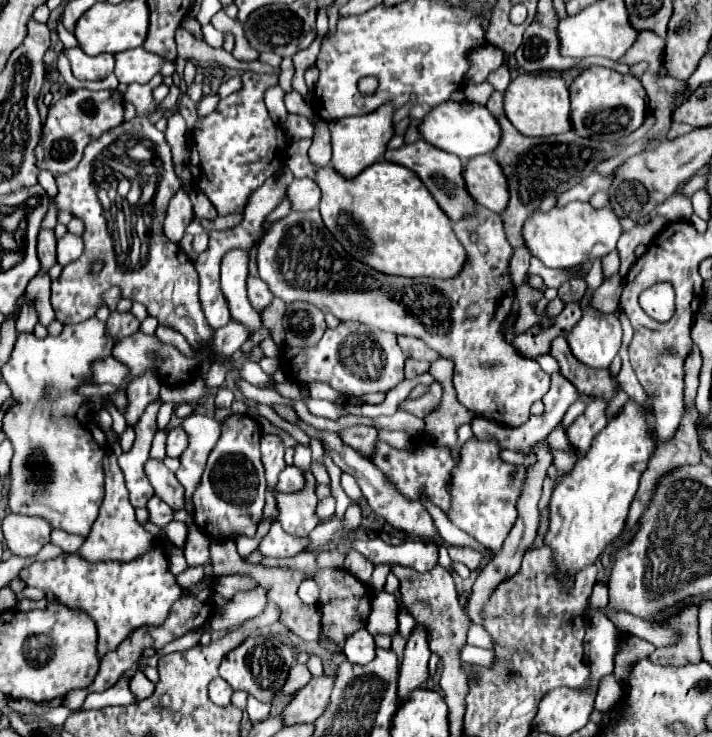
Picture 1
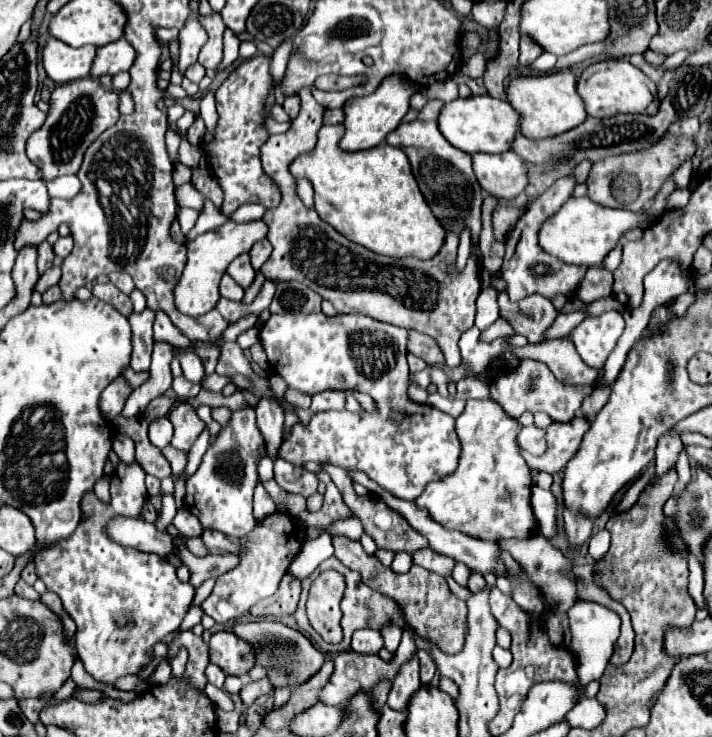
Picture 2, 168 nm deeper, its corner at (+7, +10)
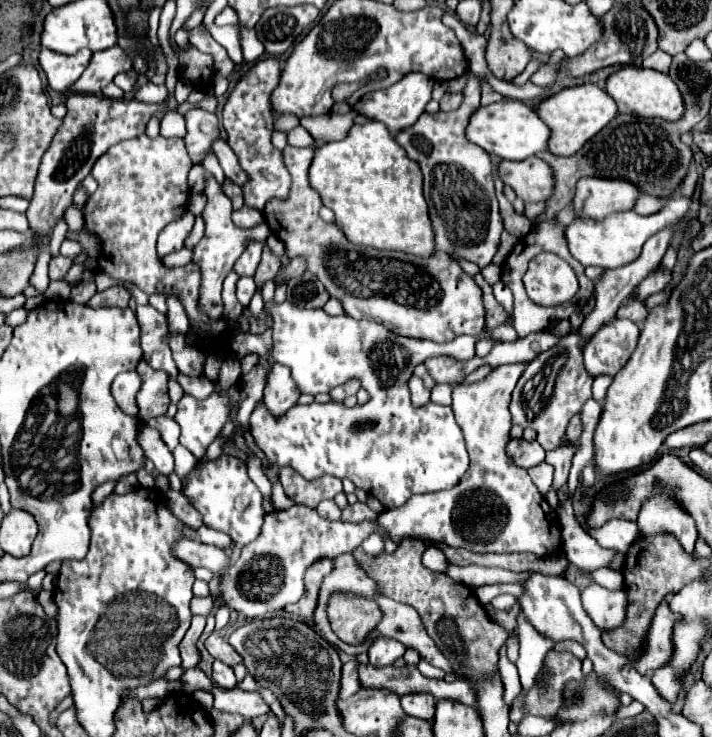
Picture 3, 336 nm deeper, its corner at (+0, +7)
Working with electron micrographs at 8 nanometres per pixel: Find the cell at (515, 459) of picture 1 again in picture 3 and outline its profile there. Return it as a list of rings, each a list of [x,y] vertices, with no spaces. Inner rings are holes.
[[[562,443],[558,449],[546,453],[546,463],[550,463],[554,467],[554,483],[552,483],[554,489],[560,489],[562,485],[566,485],[574,451],[576,451],[576,445]]]

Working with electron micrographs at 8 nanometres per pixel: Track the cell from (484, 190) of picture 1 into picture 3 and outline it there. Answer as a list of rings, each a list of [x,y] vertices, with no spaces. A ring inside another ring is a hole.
[[[528,157],[524,161],[502,161],[500,177],[526,203],[548,201],[554,191],[552,167],[540,157]]]

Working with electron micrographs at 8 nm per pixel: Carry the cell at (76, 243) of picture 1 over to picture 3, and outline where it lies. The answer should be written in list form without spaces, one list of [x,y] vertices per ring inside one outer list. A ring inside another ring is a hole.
[[[64,239],[62,247],[60,247],[60,253],[62,253],[64,257],[76,259],[76,257],[82,253],[82,245],[80,245],[78,241],[74,241],[74,239]]]

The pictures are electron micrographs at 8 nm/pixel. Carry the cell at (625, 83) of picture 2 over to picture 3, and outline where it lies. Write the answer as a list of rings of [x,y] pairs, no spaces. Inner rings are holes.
[[[624,67],[622,71],[616,71],[608,77],[606,91],[616,101],[620,113],[638,117],[658,117],[664,121],[678,121],[684,115],[684,101],[680,97],[678,85],[670,79],[670,75],[654,69]]]

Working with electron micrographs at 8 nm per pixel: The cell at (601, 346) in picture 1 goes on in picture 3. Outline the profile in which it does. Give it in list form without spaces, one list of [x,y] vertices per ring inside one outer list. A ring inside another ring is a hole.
[[[616,319],[602,325],[584,349],[586,371],[592,377],[610,375],[614,377],[630,359],[636,349],[640,329],[628,319]]]

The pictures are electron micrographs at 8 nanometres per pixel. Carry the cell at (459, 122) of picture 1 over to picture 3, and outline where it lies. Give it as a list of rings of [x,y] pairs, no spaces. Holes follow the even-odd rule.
[[[500,101],[488,107],[480,107],[472,113],[470,123],[466,127],[466,137],[472,143],[480,145],[486,153],[494,153],[510,161],[522,161],[536,153],[548,151],[550,135],[550,127],[538,117],[534,109],[530,109],[522,101]]]

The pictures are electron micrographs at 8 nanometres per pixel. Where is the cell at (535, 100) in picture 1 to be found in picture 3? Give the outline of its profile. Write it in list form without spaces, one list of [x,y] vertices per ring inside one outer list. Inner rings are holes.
[[[592,83],[568,87],[564,91],[560,91],[558,95],[542,101],[536,107],[536,111],[542,117],[542,121],[548,123],[548,127],[552,129],[550,151],[554,155],[562,155],[562,157],[568,157],[568,155],[580,151],[588,139],[592,139],[600,129],[604,129],[604,125],[608,125],[618,115],[618,109],[616,109],[616,103],[612,101],[612,97],[608,97],[606,91],[602,91],[598,85],[592,85]]]

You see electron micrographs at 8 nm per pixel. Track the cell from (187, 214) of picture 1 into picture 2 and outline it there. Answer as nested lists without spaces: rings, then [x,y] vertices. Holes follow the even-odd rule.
[[[177,164],[175,170],[173,170],[173,184],[175,184],[175,188],[179,188],[181,184],[185,184],[189,180],[191,180],[191,170],[187,166],[183,166],[183,164]]]

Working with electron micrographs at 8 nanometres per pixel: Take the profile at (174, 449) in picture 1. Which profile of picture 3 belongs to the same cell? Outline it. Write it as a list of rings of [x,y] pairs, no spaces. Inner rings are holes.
[[[160,415],[160,417],[154,417],[148,421],[148,425],[152,425],[154,429],[160,431],[164,443],[168,445],[168,449],[172,451],[176,445],[178,445],[178,437],[180,437],[180,427],[174,419],[166,417],[166,415]]]

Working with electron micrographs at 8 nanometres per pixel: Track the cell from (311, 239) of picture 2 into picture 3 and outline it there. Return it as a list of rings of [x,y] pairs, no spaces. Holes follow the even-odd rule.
[[[286,147],[284,163],[292,175],[292,189],[284,201],[268,201],[264,217],[274,235],[284,241],[290,257],[306,257],[306,267],[314,273],[326,291],[340,299],[344,311],[352,317],[364,313],[380,321],[392,333],[412,339],[430,339],[448,343],[458,335],[478,335],[484,329],[482,293],[474,279],[466,275],[444,251],[430,257],[416,257],[400,251],[380,251],[354,245],[334,223],[320,219],[320,195],[308,183],[308,167],[314,155],[312,147]]]

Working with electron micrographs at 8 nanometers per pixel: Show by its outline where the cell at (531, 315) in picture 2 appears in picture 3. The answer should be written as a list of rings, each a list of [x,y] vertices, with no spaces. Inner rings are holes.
[[[476,273],[476,275],[474,275],[474,281],[476,281],[476,285],[482,289],[482,299],[484,299],[484,307],[486,307],[486,327],[488,327],[488,329],[494,329],[494,327],[502,325],[504,321],[508,321],[506,311],[504,311],[502,305],[494,299],[492,287],[486,283],[486,279],[484,279],[480,273]]]

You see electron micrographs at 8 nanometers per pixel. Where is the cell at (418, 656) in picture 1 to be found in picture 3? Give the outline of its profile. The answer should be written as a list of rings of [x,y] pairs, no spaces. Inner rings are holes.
[[[428,693],[408,695],[408,697],[402,697],[402,709],[410,717],[432,721],[432,717],[436,713],[436,699],[432,695],[428,695]]]

